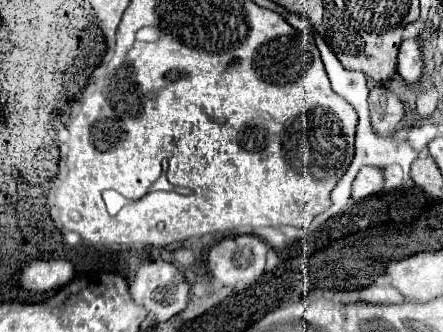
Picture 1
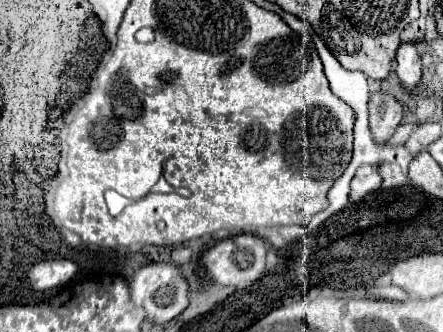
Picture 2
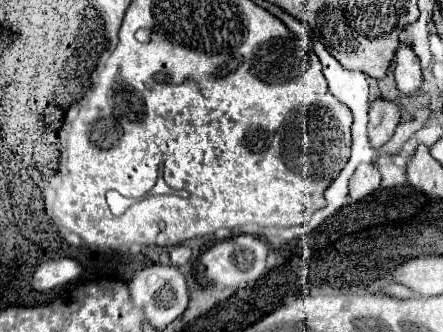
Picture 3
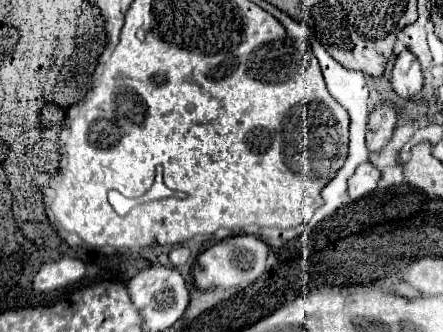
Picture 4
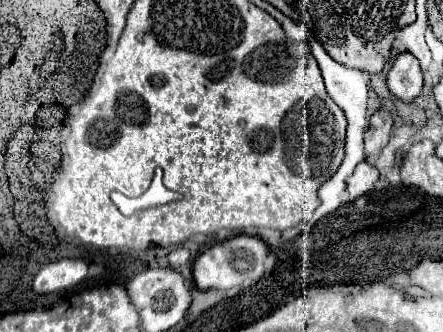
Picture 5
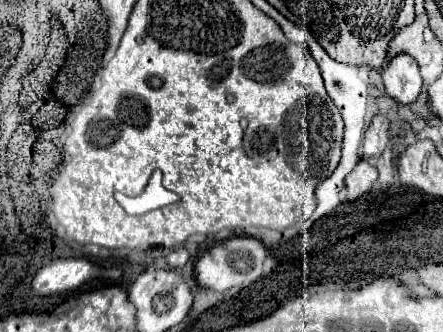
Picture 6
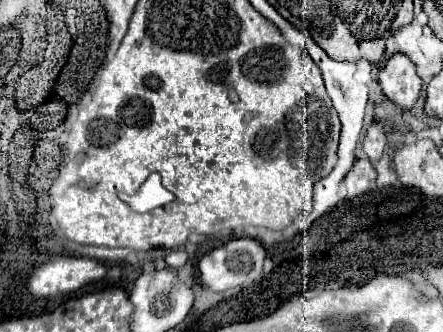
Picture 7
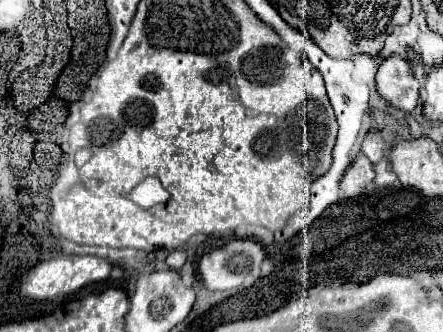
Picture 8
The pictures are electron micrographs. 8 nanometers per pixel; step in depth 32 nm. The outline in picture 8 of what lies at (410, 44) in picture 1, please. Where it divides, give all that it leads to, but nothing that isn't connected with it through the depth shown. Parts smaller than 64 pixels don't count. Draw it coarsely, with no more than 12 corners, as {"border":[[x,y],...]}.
{"border":[[392,54],[376,74],[380,96],[412,112],[420,82],[412,64]]}

